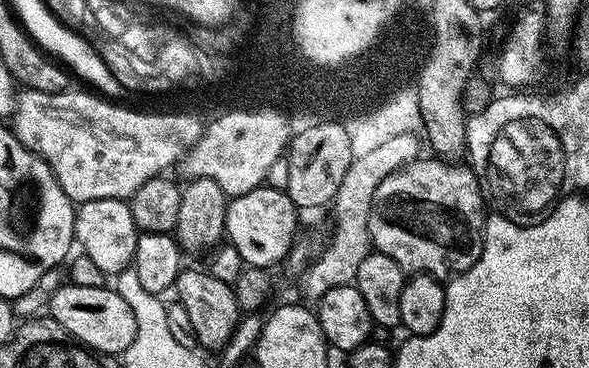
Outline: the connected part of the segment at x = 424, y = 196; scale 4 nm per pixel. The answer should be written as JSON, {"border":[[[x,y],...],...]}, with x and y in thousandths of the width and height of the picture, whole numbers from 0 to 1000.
{"border":[[[744,424],[718,427],[671,462],[632,522],[623,576],[623,625],[633,677],[652,696],[666,696],[684,739],[730,745],[745,761],[762,761],[772,745],[786,745],[818,682],[818,636],[825,628],[829,568],[818,552],[822,516],[815,484],[791,451],[776,451],[771,435],[752,435]]]}

